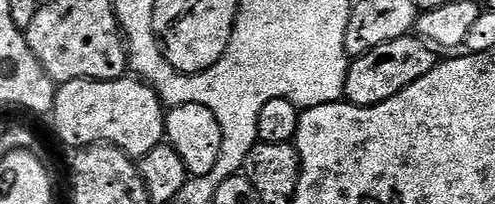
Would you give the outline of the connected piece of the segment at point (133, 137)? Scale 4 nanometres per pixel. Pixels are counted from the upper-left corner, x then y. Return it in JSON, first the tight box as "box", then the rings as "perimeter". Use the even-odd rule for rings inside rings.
{"box":[54,75,167,159],"perimeter":[[[127,75],[115,81],[62,82],[55,94],[54,117],[55,133],[65,144],[116,145],[136,159],[142,159],[153,147],[164,144],[167,131],[163,98],[146,81]]]}

